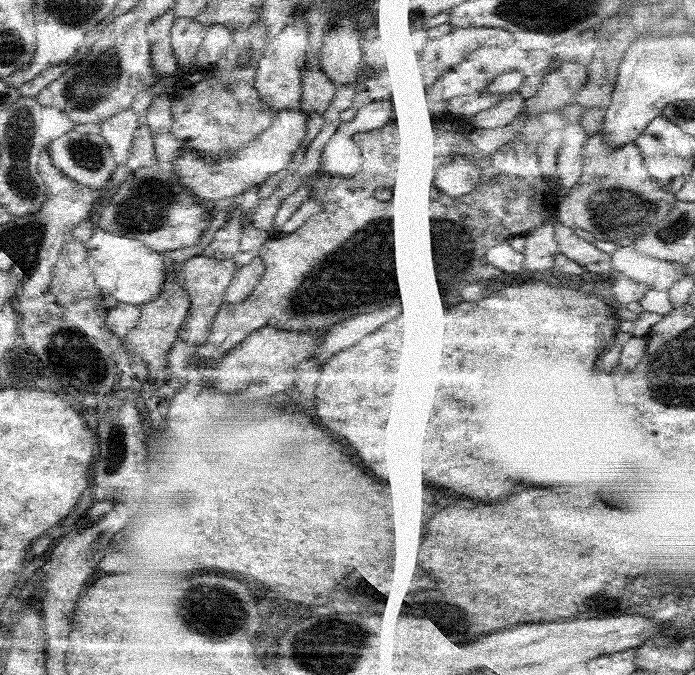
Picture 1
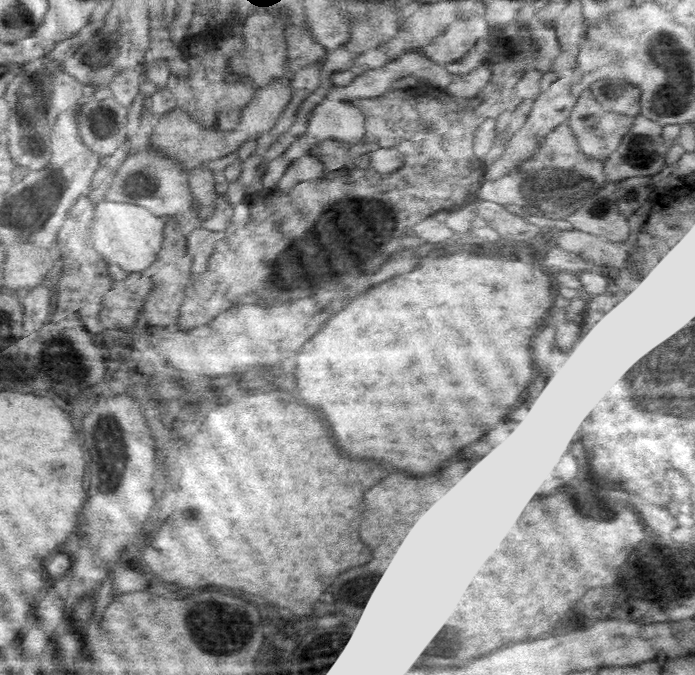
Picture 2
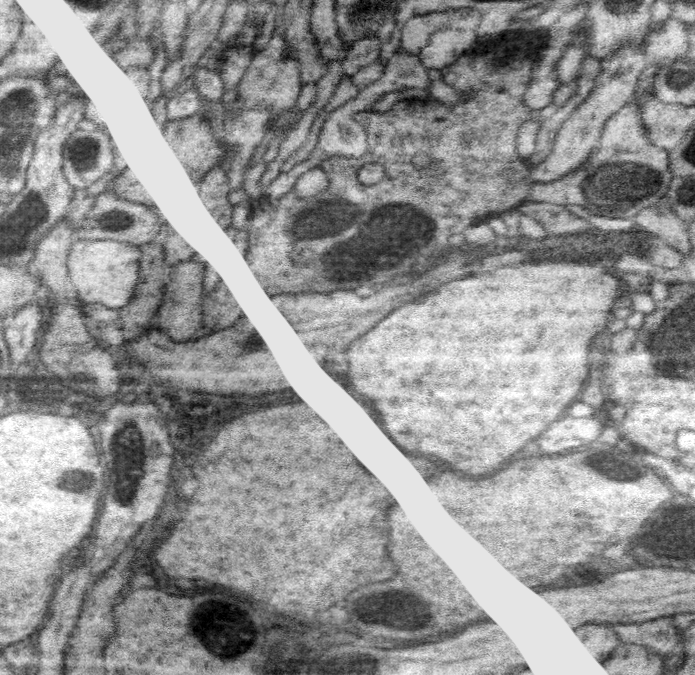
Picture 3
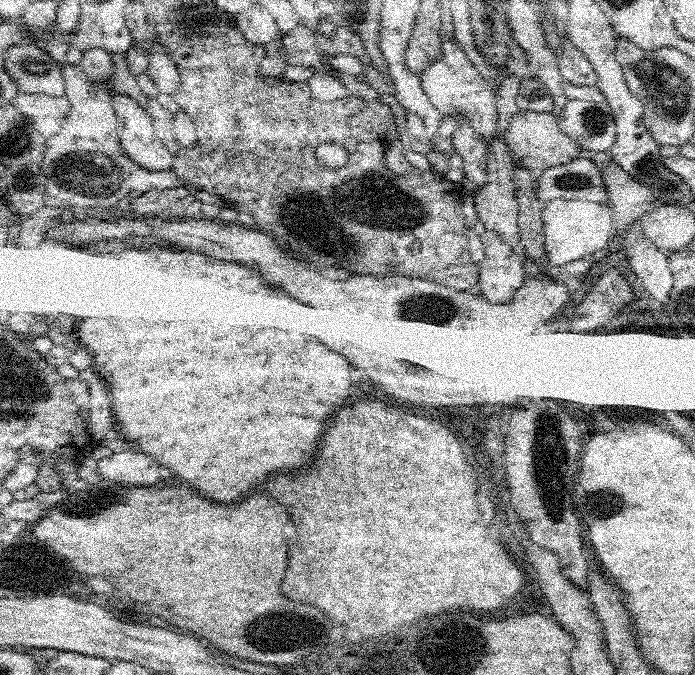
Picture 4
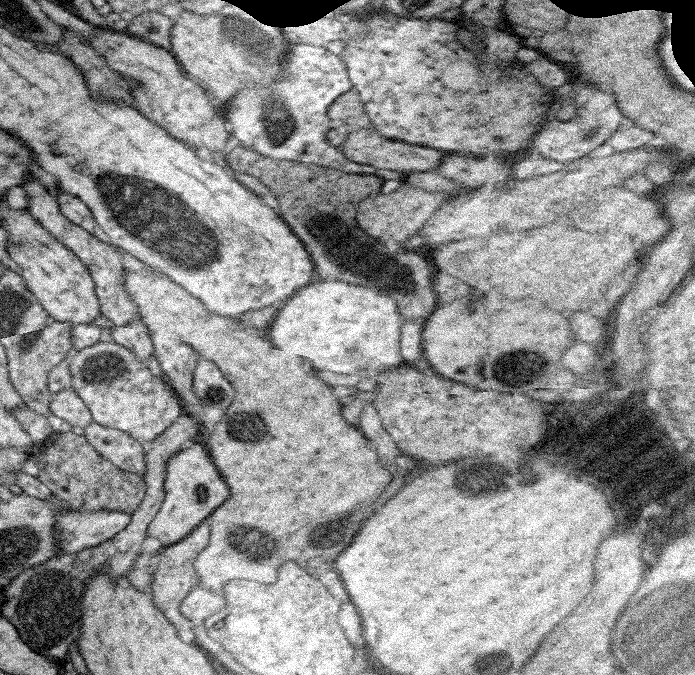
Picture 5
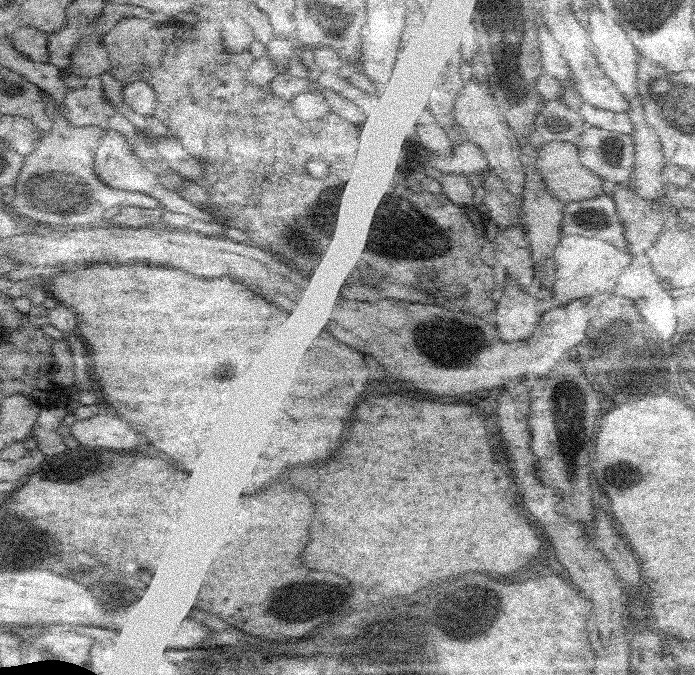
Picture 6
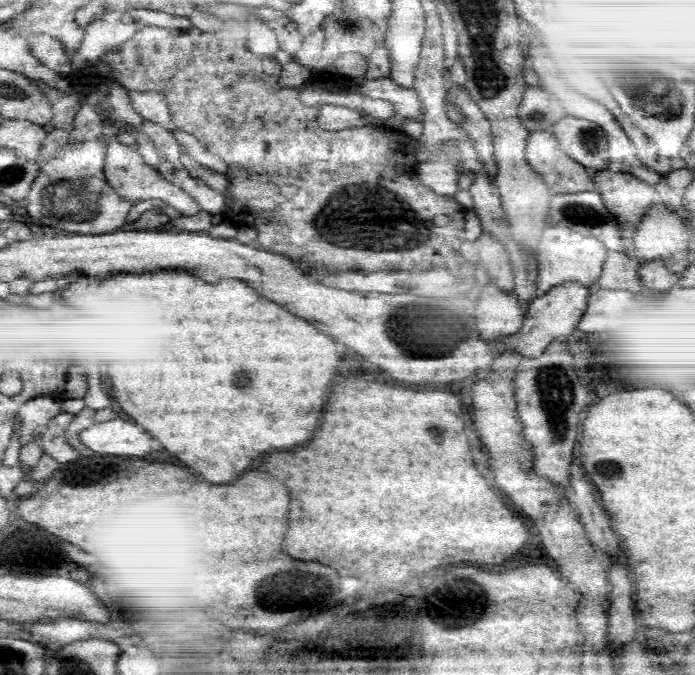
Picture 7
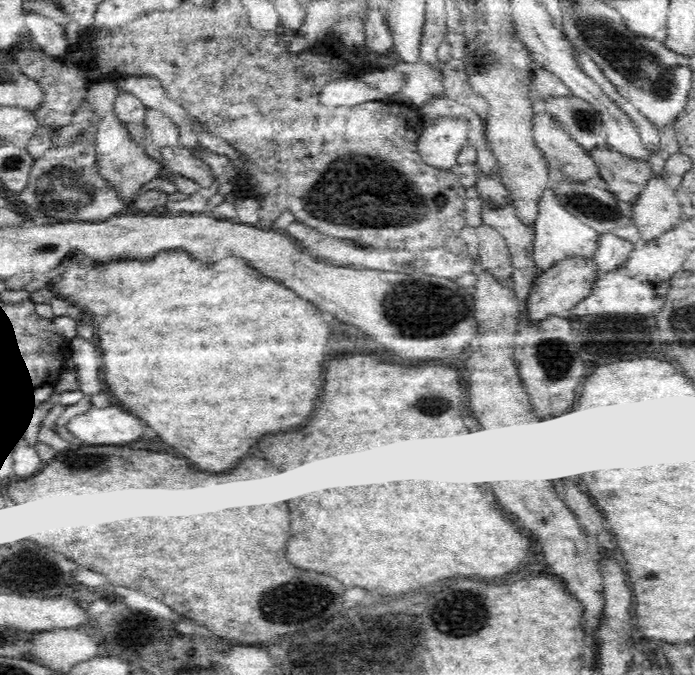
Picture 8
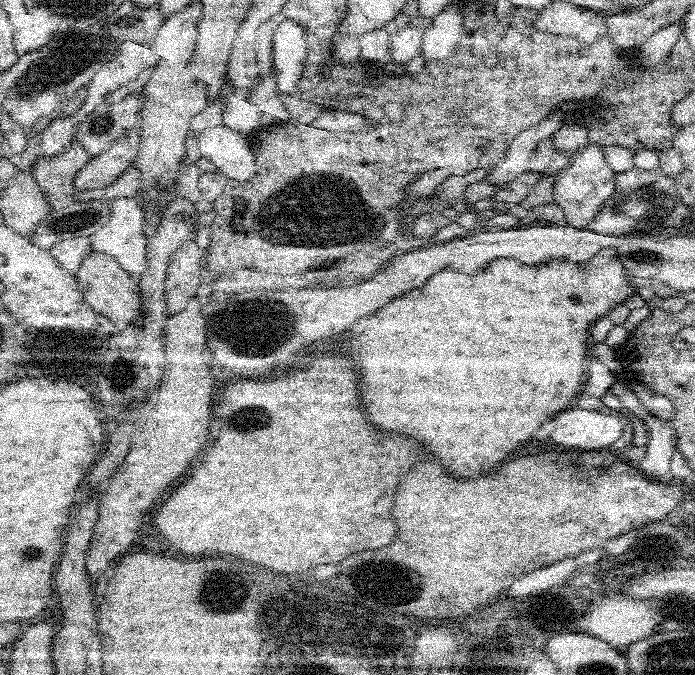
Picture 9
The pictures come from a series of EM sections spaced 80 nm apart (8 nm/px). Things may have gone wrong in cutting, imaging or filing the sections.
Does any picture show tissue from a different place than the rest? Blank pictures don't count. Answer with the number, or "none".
5

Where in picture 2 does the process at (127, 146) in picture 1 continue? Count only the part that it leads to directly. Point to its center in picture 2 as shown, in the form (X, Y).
(125, 84)

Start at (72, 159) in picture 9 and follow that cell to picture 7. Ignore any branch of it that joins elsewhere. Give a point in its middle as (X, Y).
(627, 196)

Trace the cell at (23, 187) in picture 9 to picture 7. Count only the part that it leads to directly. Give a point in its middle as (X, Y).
(661, 232)

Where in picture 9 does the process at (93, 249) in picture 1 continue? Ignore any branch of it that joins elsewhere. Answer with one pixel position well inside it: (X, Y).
(124, 235)

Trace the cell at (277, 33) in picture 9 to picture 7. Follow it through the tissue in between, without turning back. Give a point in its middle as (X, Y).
(406, 29)

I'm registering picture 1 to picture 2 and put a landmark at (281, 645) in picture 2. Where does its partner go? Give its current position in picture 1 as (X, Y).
(282, 626)

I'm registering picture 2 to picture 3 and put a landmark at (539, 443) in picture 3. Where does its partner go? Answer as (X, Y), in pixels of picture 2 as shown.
(486, 443)

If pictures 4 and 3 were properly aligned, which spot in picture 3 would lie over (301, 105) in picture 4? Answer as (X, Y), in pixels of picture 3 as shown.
(400, 123)

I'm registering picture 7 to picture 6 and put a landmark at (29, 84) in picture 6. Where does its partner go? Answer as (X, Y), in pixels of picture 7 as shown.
(42, 90)

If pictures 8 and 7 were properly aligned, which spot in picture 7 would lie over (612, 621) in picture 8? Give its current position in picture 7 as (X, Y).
(610, 607)

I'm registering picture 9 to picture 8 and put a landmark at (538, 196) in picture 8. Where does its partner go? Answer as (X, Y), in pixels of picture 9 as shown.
(141, 208)

